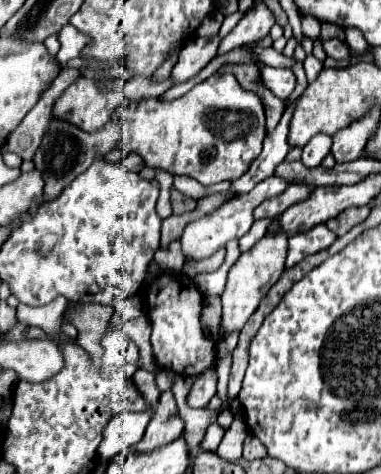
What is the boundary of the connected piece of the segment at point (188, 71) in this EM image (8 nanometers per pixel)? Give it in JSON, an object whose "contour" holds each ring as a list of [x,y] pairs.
{"contour":[[[219,37],[189,39],[183,45],[179,59],[171,71],[169,79],[173,79],[173,85],[179,85],[179,83],[193,79],[215,57],[217,47],[219,47]]]}

